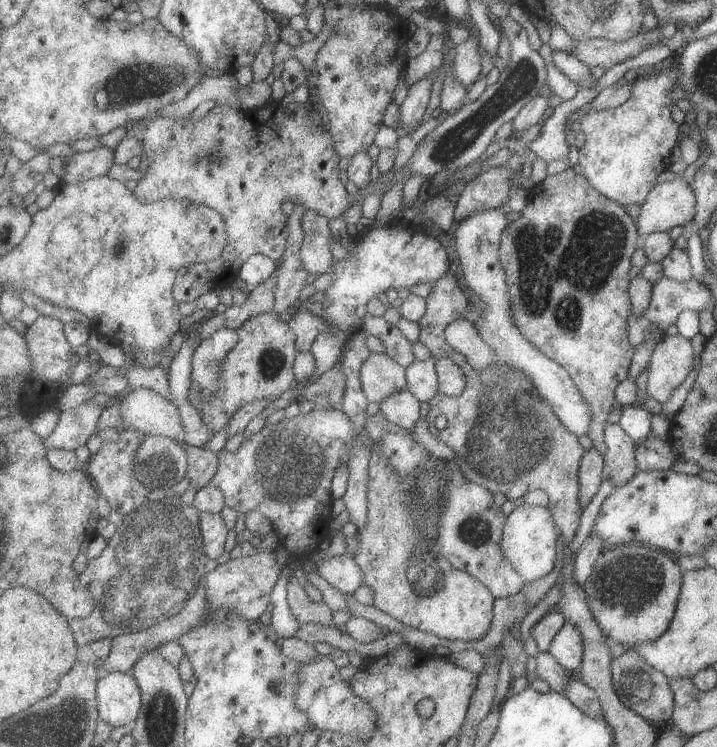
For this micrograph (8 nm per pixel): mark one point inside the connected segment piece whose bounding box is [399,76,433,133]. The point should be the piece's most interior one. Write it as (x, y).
(413, 108)

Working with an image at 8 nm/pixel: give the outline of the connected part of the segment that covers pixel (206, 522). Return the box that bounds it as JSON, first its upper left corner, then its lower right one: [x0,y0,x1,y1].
[200,513,229,560]

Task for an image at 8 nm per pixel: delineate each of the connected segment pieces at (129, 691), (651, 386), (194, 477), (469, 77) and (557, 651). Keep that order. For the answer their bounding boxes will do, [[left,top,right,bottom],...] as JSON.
[[98,672,142,729],[646,335,693,404],[182,442,220,489],[454,31,481,88],[548,621,582,674]]

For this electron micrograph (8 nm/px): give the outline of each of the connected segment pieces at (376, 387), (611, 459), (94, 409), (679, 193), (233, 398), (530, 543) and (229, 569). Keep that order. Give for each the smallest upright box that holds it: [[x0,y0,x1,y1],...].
[[361,352,408,404],[603,423,638,488],[44,402,104,450],[635,176,695,237],[201,308,299,433],[502,505,559,581],[204,551,284,620]]

